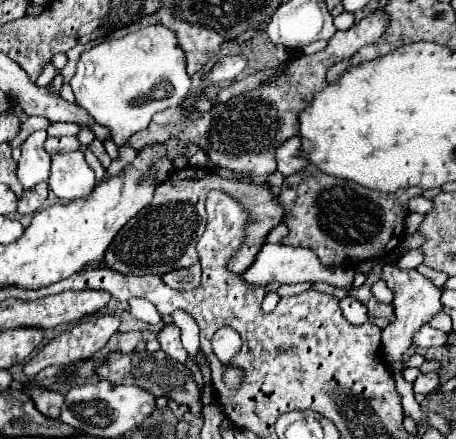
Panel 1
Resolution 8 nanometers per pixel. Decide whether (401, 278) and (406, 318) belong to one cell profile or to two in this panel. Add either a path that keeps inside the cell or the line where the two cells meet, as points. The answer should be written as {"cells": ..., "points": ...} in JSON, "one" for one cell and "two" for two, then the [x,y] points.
{"cells":"one","points":[[403,298]]}

